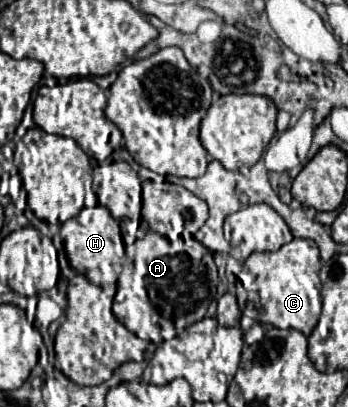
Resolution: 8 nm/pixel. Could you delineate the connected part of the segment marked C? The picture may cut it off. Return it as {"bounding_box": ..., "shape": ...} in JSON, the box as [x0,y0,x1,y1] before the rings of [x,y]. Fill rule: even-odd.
{"bounding_box":[239,239,321,335],"shape":[[[293,239],[275,253],[253,253],[243,263],[243,271],[253,275],[253,283],[241,283],[243,293],[239,293],[239,309],[243,315],[259,323],[269,323],[279,329],[297,329],[309,335],[321,315],[321,295],[319,295],[319,269],[321,257],[315,241]]]}

